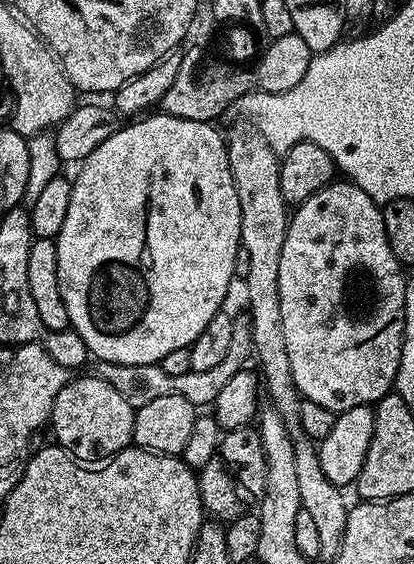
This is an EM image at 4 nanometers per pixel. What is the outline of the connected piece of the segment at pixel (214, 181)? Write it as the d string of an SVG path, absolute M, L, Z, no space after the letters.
M160 112L150 113L148 116L138 117L130 126L122 125L107 140L104 140L84 161L76 167L77 178L72 179L73 187L71 188L71 204L67 207L67 216L63 219L63 228L59 228L55 239L57 251L59 252L59 292L63 296L63 304L67 304L67 316L69 317L69 325L73 331L77 333L79 341L85 346L86 351L90 355L94 354L94 359L103 362L114 362L115 364L160 364L165 356L170 355L177 348L187 349L193 345L193 341L199 336L199 332L203 332L203 328L207 328L207 324L211 324L211 320L216 314L222 313L225 297L229 294L229 285L235 282L233 273L235 272L235 252L241 246L241 213L239 212L239 192L235 192L235 180L231 176L231 164L227 156L227 148L225 147L225 138L216 129L218 128L211 122L200 122L199 120L179 120L179 116L171 116L170 114L162 114Z

